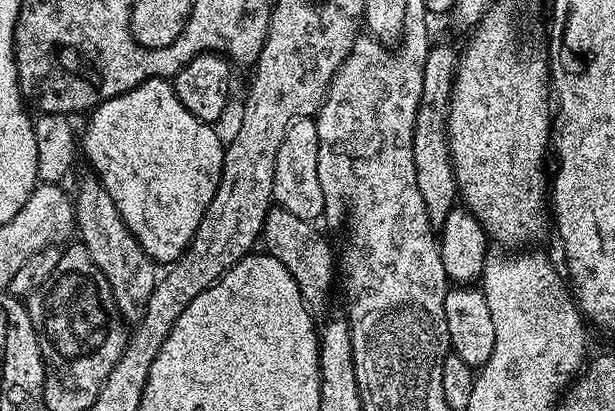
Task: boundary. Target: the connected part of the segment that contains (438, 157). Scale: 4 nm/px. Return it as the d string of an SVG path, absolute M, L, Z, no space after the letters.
M433 45L426 56L426 68L422 72L422 100L418 104L418 116L414 120L414 168L418 176L418 192L426 200L426 212L433 227L443 226L446 216L457 205L456 177L452 171L452 157L448 143L448 105L452 99L452 85L456 79L458 50L452 46Z

